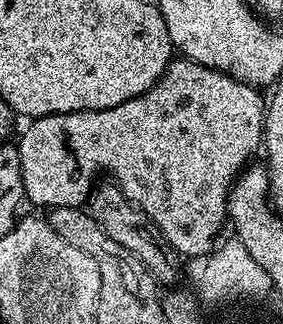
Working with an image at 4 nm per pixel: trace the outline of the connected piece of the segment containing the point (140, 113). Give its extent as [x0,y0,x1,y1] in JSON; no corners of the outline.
[16,58,267,258]

